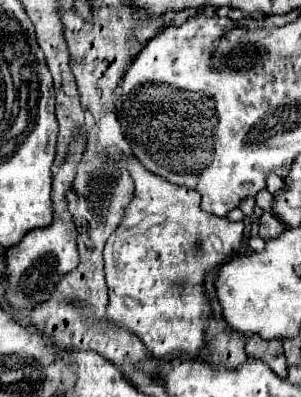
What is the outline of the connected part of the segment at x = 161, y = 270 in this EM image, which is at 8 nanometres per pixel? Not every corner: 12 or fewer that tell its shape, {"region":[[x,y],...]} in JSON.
{"region":[[124,161],[108,319],[156,357],[206,345],[204,275],[244,223]]}

